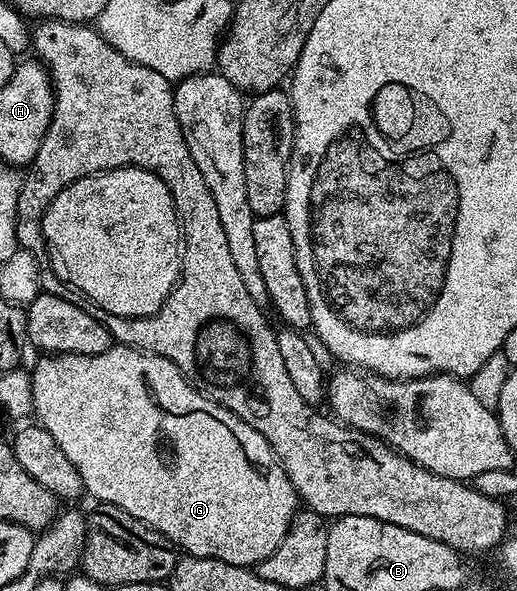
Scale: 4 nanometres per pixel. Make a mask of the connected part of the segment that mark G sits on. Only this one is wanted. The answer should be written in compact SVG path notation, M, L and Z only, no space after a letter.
M111 345L104 353L91 355L46 353L41 358L42 360L29 372L33 414L38 415L37 422L44 429L48 429L48 433L52 433L52 438L56 440L56 445L60 445L60 450L68 457L68 461L76 465L76 473L80 473L82 486L87 496L91 495L98 503L116 505L124 509L124 513L132 513L132 517L144 521L144 525L159 531L164 538L174 544L175 548L181 549L188 555L228 561L228 565L237 567L253 568L272 553L276 553L280 541L284 541L290 522L294 520L299 510L300 500L294 492L293 485L290 484L289 477L286 476L286 470L274 456L274 451L268 445L268 441L264 441L264 437L256 433L252 425L240 421L236 413L232 413L209 395L199 391L190 380L183 377L175 363L159 355L140 351L136 347Z

